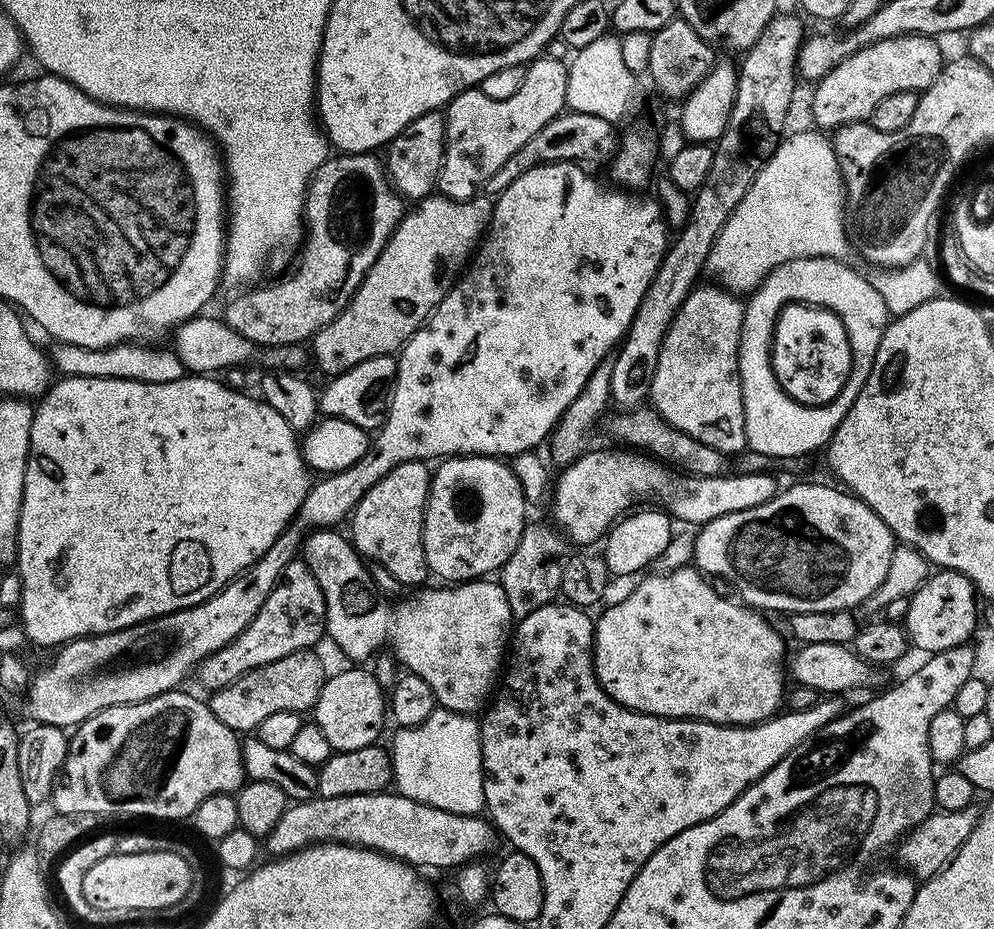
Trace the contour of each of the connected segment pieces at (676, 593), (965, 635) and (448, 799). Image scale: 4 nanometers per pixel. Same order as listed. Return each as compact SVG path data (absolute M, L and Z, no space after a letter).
M693 565L672 571L670 574L658 574L648 577L648 574L639 577L640 585L629 594L628 597L612 604L601 616L595 617L596 633L593 636L592 661L593 673L604 688L603 692L609 699L629 711L641 712L644 715L663 716L664 719L698 719L705 720L709 724L730 724L744 726L749 722L768 720L781 711L782 701L786 696L786 676L776 676L776 640L781 636L778 632L775 636L760 636L760 632L722 632L722 624L714 616L714 601L712 602L712 590L702 581L703 573Z
M940 570L928 579L907 601L908 613L902 621L907 643L924 654L948 651L960 645L967 645L973 639L978 627L976 620L978 593L961 572Z
M438 706L426 722L413 728L396 728L394 734L390 759L395 791L423 804L457 812L460 816L471 816L484 808L484 759L480 745L480 720L475 715Z

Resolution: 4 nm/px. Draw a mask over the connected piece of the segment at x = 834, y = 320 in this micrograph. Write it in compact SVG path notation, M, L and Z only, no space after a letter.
M790 303L780 312L776 320L776 331L773 332L772 368L782 386L782 390L799 404L817 406L828 404L843 390L852 368L851 333L849 333L840 316L836 316L828 308L812 308L807 305Z

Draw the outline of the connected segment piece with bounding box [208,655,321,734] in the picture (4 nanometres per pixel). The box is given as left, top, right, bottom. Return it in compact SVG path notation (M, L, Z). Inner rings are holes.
M289 655L278 662L268 663L264 668L253 668L234 683L217 689L209 697L209 708L227 728L240 734L246 730L255 731L270 714L287 711L301 713L306 712L306 709L309 711L315 705L321 690L319 683L302 684L302 679L308 680L318 674L313 663L309 662L294 662Z

